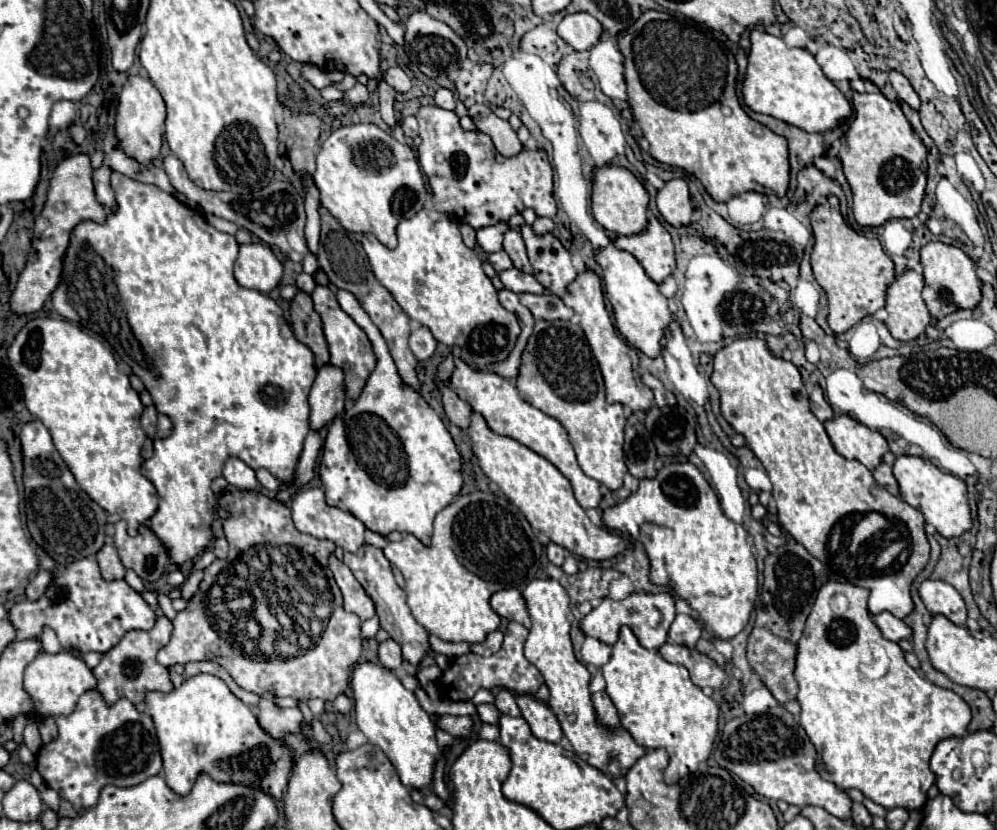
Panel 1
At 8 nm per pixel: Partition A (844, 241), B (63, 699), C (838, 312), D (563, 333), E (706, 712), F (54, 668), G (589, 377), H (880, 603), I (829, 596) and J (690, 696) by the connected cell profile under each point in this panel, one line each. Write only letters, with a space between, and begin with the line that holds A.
A C
B F
D G
E J
H
I

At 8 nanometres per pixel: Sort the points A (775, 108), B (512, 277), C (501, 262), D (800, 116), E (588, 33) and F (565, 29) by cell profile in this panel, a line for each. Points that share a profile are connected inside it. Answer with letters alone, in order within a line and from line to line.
A D
B
C
E F

